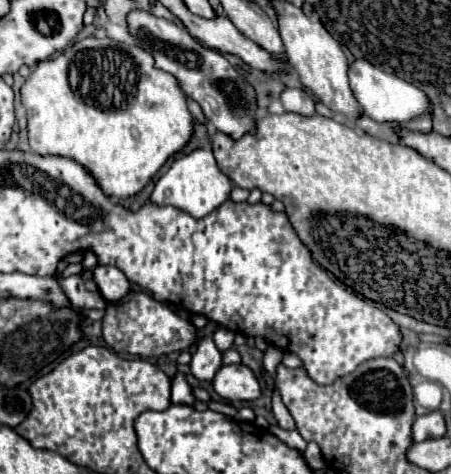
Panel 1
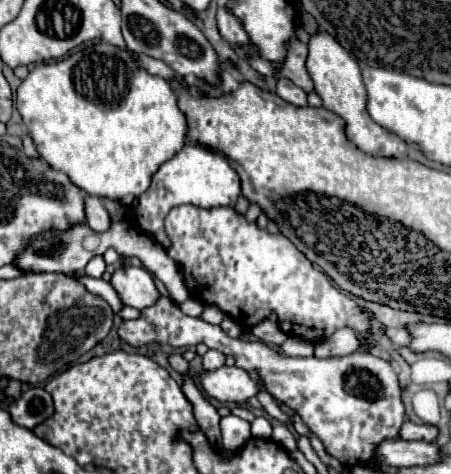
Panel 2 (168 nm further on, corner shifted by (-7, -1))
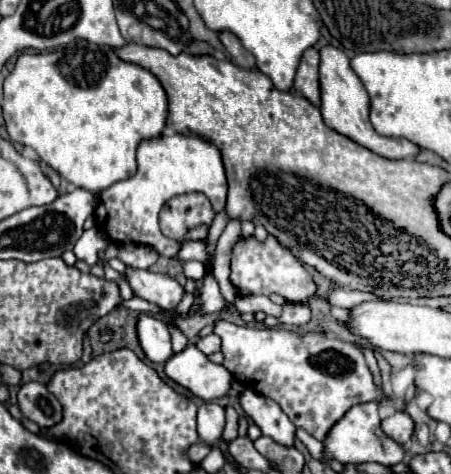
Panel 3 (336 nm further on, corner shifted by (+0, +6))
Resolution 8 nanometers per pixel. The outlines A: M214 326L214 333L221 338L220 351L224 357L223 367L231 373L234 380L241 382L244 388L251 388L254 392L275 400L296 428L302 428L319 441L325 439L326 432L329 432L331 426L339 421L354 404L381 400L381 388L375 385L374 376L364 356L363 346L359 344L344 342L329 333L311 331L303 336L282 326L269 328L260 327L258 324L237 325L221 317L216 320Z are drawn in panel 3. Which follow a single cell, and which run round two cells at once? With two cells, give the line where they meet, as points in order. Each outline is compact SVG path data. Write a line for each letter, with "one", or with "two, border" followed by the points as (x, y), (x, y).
A: one

